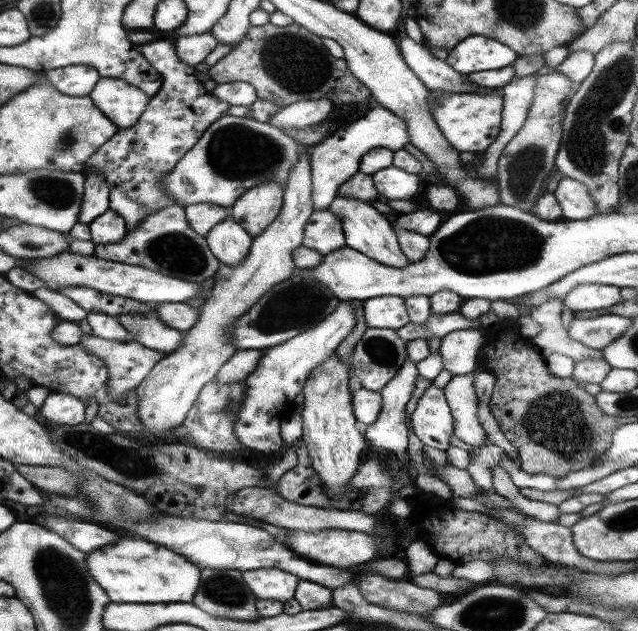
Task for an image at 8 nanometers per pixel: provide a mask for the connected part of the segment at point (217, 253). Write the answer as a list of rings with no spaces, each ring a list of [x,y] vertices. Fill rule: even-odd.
[[[229,212],[225,219],[213,225],[205,237],[213,255],[220,263],[231,267],[245,261],[245,257],[249,255],[253,238],[231,217]]]

